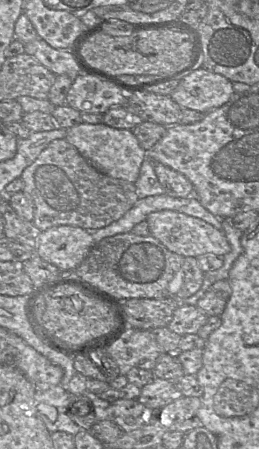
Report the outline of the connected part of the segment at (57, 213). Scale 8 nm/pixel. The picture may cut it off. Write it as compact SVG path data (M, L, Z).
M55 139L27 166L21 178L26 192L34 203L32 223L41 231L60 225L72 225L83 229L99 229L120 219L138 200L134 183L113 178L99 172L64 139Z

